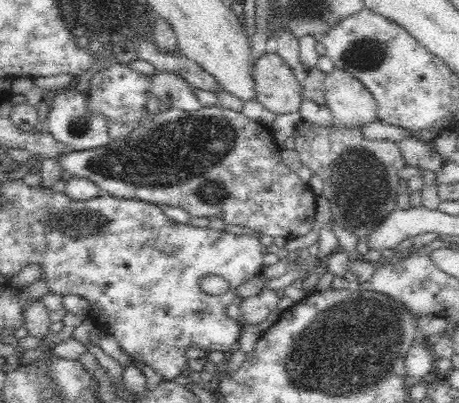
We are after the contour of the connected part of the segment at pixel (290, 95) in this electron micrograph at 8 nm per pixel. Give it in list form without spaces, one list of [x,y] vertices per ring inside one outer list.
[[[264,53],[253,64],[256,101],[269,112],[290,114],[299,112],[303,97],[301,78],[278,53]]]

